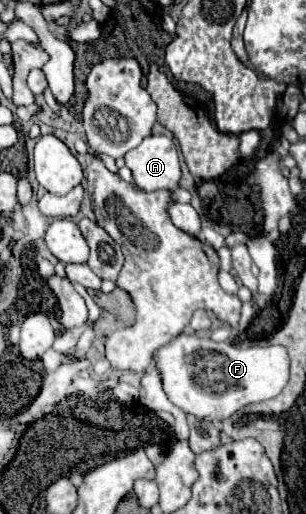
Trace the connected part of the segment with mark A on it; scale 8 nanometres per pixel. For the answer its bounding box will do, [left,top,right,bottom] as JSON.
[125,135,181,191]

